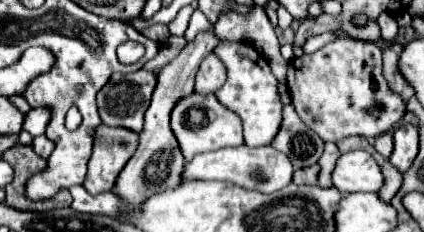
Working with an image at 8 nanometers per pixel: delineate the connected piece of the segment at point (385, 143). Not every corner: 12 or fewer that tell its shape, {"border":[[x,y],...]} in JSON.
{"border":[[392,135],[376,137],[374,149],[388,157],[392,153]]}

